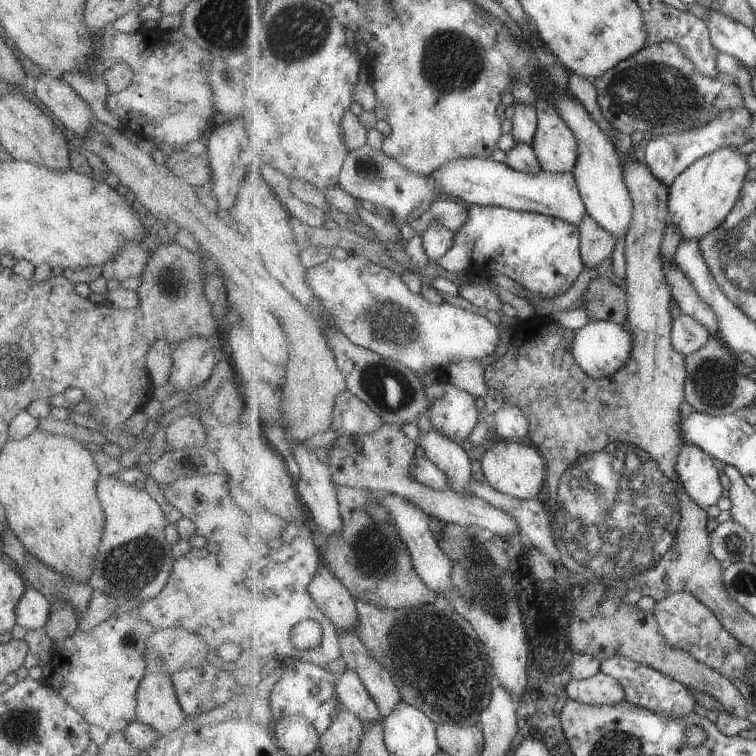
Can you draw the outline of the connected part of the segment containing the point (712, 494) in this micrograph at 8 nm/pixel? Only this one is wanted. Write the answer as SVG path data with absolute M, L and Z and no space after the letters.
M694 444L683 446L677 460L677 472L689 496L701 507L709 508L721 500L725 490L721 484L722 471L705 449Z

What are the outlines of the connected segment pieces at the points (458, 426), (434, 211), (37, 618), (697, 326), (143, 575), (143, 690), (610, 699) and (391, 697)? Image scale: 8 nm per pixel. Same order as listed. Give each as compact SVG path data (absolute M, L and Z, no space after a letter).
M451 381L436 382L426 388L431 402L429 419L432 428L463 444L479 422L475 396L457 388Z
M439 198L421 215L418 220L412 220L411 227L415 234L421 237L425 234L425 230L439 218L439 224L459 232L465 226L465 222L469 220L469 206L463 204L461 199L455 198Z
M28 586L14 608L15 622L28 630L41 629L45 624L50 611L50 604L41 592Z
M682 312L674 318L672 341L677 352L688 357L712 344L712 337L709 329L702 322Z
M113 475L99 476L95 492L104 514L104 525L88 585L93 591L113 596L119 605L128 602L134 607L157 596L169 578L174 557L171 545L163 537L168 522L159 504L133 483L126 484Z
M146 673L137 686L136 720L141 722L141 724L149 726L149 728L153 728L153 730L157 730L159 734L163 735L167 732L171 732L171 730L175 728L179 728L179 726L184 723L185 717L185 714L183 714L183 711L179 708L179 704L177 704L170 675Z
M599 672L591 678L567 684L567 694L574 701L588 705L613 706L625 700L625 686L613 676Z
M355 632L341 634L340 640L342 656L347 666L359 673L364 686L367 686L380 706L382 716L389 716L403 702L403 696L391 672L371 656L370 650Z

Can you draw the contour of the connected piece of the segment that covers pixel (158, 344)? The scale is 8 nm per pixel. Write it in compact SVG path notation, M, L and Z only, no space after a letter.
M155 340L149 344L145 370L152 386L164 385L168 382L172 366L172 349L165 340Z

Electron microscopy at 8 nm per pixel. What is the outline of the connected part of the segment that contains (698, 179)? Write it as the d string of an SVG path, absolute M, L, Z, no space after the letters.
M725 147L700 158L677 178L676 183L668 191L669 221L681 230L685 240L700 241L701 238L705 238L709 232L719 228L725 222L727 216L731 214L733 208L736 207L749 170L751 168L747 164L747 155L741 154L737 148Z

